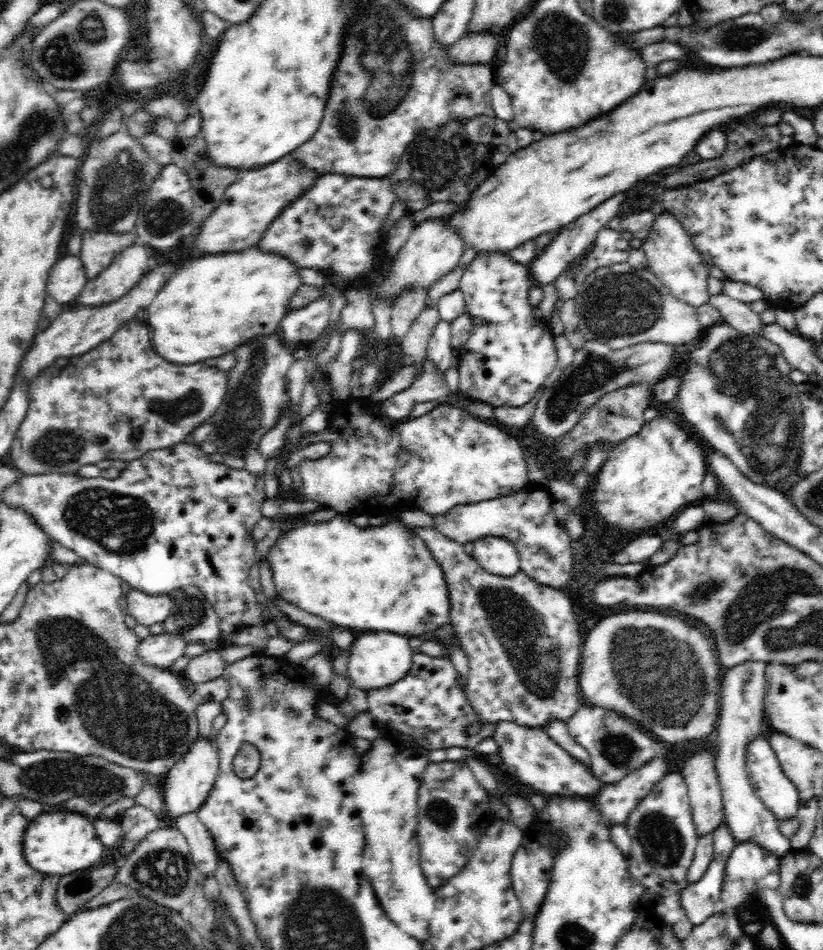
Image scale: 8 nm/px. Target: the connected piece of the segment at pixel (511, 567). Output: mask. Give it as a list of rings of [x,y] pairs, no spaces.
[[[502,537],[477,538],[472,556],[489,574],[507,577],[521,570],[516,545]]]

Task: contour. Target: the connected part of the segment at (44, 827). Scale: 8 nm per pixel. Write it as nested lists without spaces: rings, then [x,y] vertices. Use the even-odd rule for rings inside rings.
[[[69,810],[58,813],[44,812],[30,821],[22,843],[24,855],[34,869],[59,878],[76,870],[92,869],[92,866],[102,862],[106,854],[106,846],[100,841],[100,835],[89,816]]]

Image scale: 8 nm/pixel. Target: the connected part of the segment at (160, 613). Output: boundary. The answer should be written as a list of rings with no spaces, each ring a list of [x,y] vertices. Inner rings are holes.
[[[127,588],[127,613],[134,616],[138,623],[152,626],[163,623],[173,611],[173,594],[151,595],[138,589]]]

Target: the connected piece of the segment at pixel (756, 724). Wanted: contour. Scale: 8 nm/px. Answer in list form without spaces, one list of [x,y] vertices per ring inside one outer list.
[[[746,661],[723,670],[719,690],[720,715],[717,720],[715,769],[723,798],[724,821],[736,842],[754,841],[760,847],[782,857],[793,850],[790,840],[779,833],[777,818],[751,787],[746,765],[747,744],[766,733],[763,724],[763,696],[766,690],[764,661]]]

